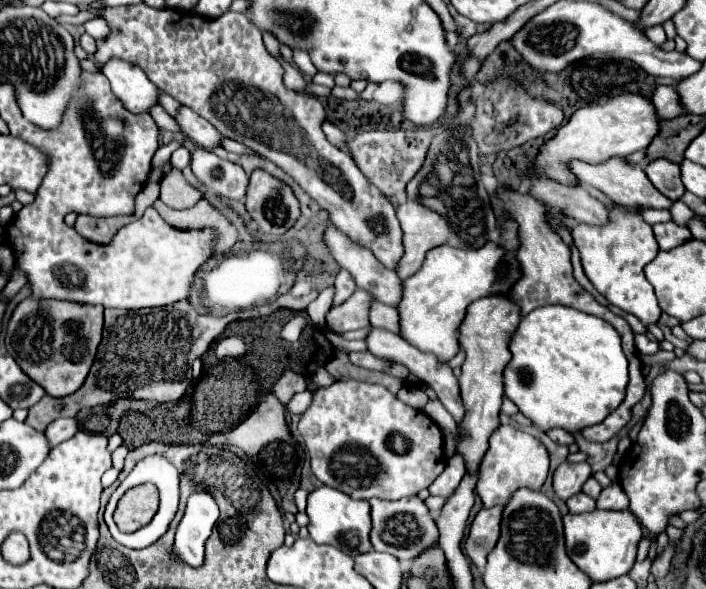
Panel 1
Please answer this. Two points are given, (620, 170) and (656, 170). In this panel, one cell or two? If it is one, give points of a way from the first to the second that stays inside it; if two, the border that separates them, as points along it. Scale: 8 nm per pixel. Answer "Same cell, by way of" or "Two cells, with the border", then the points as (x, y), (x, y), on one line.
Two cells, with the border (644, 167), (643, 170), (652, 182), (652, 185), (673, 202)

